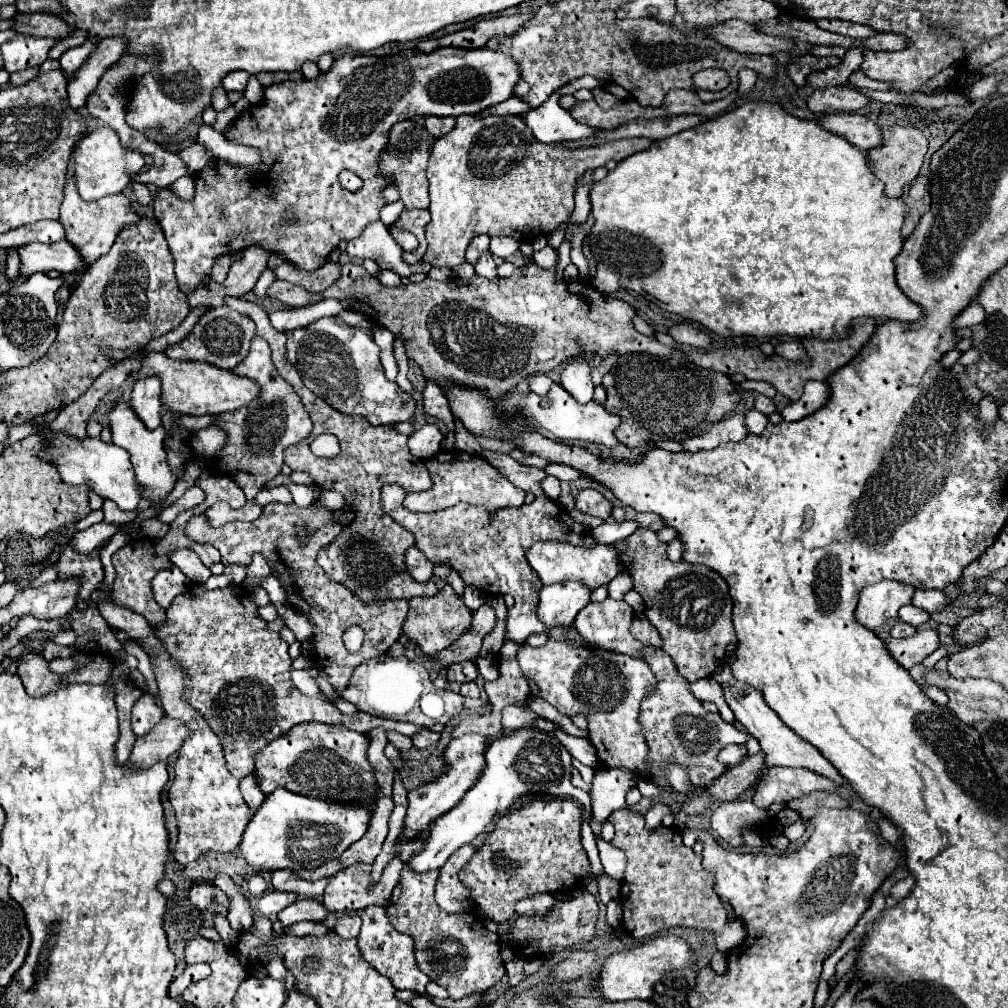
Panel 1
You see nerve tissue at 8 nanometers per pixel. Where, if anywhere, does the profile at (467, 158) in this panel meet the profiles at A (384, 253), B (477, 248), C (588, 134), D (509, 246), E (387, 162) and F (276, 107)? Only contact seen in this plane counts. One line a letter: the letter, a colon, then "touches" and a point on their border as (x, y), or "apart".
A: touches (428, 262)
B: touches (470, 242)
C: touches (534, 134)
D: touches (506, 236)
E: touches (426, 174)
F: touches (467, 113)

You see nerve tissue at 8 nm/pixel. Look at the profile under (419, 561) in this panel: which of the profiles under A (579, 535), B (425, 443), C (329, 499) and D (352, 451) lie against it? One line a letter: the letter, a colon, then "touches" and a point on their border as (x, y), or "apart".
A: touches (423, 553)
B: apart
C: apart
D: touches (408, 570)

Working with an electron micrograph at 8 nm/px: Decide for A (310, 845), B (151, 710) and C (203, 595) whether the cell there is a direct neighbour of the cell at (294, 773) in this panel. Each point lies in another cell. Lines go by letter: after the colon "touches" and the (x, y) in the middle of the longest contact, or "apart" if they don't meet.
A: touches (323, 799)
B: apart
C: touches (303, 723)

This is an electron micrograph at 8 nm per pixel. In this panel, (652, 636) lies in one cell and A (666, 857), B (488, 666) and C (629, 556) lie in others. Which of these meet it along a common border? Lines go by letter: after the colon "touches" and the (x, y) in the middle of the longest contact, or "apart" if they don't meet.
A: apart
B: apart
C: touches (654, 627)

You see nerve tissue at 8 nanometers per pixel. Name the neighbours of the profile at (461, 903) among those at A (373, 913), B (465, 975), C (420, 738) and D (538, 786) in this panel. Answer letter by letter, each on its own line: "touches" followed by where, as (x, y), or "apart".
A: apart
B: touches (440, 906)
C: apart
D: touches (452, 853)

